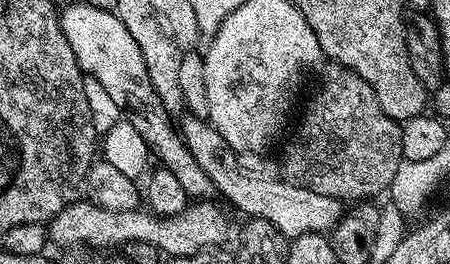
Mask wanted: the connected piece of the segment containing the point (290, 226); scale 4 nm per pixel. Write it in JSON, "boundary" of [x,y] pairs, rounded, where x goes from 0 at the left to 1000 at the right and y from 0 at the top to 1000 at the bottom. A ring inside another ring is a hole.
{"boundary":[[[429,432],[404,439],[407,481],[402,508],[407,545],[429,580],[429,610],[447,625],[447,640],[464,670],[480,727],[489,731],[542,818],[598,833],[640,905],[673,894],[678,883],[733,879],[747,860],[767,811],[764,773],[740,746],[722,746],[722,731],[702,731],[673,705],[656,705],[638,682],[616,667],[611,674],[582,674],[547,659],[529,625],[529,583],[482,504],[482,489],[467,462],[440,451]]]}

